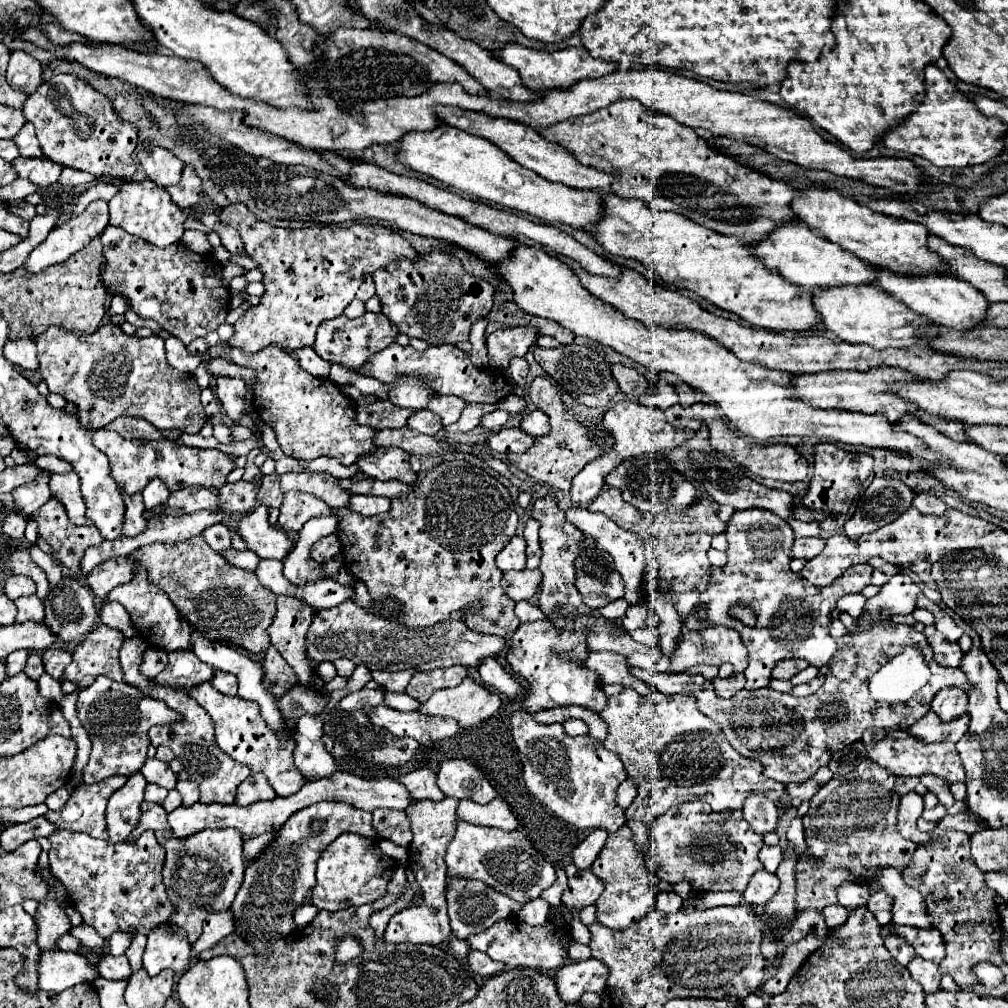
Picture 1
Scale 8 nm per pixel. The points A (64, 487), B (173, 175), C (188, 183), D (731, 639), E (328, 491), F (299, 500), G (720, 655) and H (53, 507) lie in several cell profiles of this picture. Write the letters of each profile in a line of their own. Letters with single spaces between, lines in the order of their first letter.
A
B
C
D G
E
F
H

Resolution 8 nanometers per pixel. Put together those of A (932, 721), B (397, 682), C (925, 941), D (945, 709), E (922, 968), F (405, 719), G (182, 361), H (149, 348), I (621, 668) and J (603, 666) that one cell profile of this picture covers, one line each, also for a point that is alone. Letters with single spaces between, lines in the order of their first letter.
A
B
C
D
E
F
G
H
I J

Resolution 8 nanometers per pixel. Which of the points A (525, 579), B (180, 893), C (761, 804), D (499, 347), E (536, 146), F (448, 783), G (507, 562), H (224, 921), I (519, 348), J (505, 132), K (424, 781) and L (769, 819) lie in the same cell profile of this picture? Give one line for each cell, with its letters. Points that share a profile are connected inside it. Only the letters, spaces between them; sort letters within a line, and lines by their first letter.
A
B
C L
D I
E J
F
G
H
K

